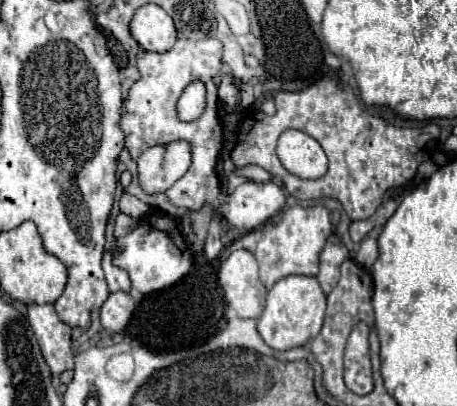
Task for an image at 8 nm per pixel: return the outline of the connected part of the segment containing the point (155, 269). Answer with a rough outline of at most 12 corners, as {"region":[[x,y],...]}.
{"region":[[154,215],[114,263],[144,295],[192,269],[192,251],[172,219]]}

